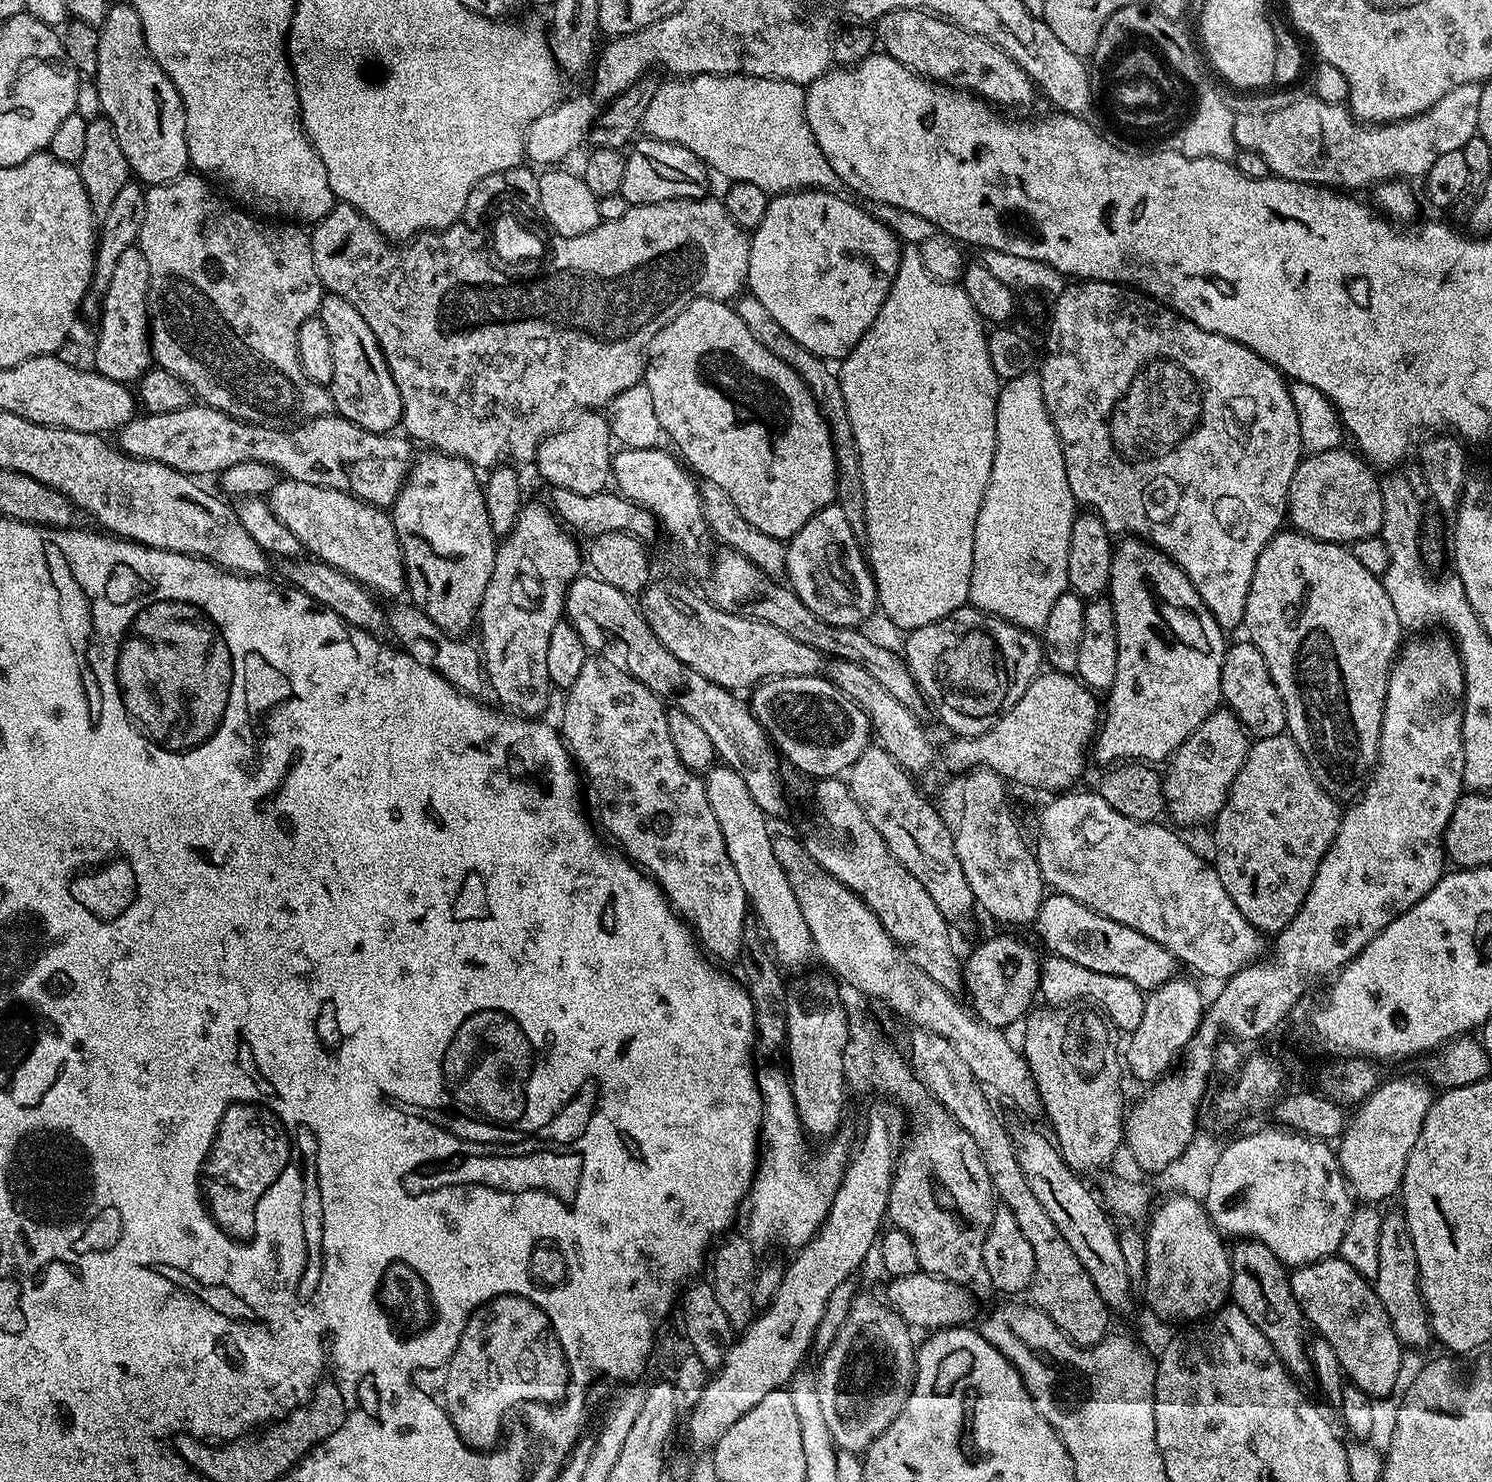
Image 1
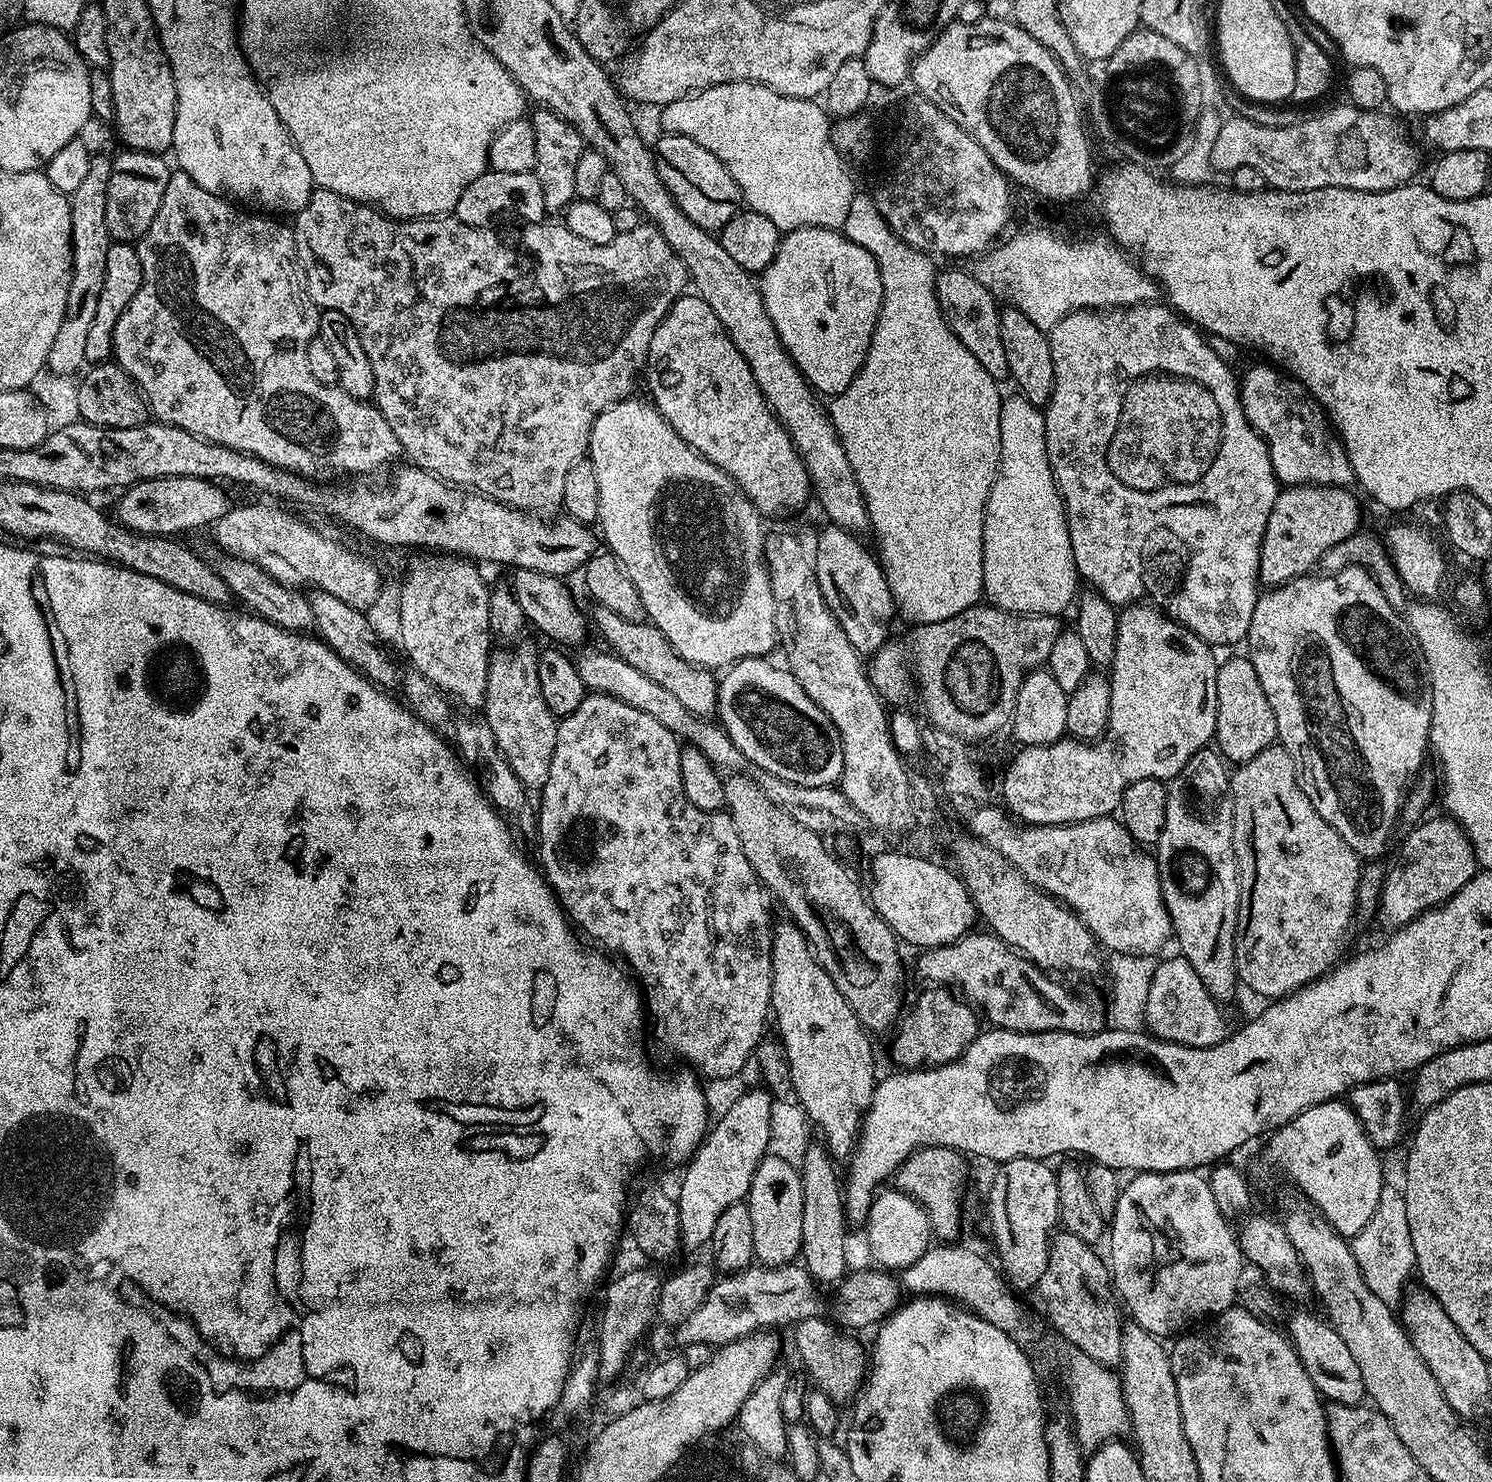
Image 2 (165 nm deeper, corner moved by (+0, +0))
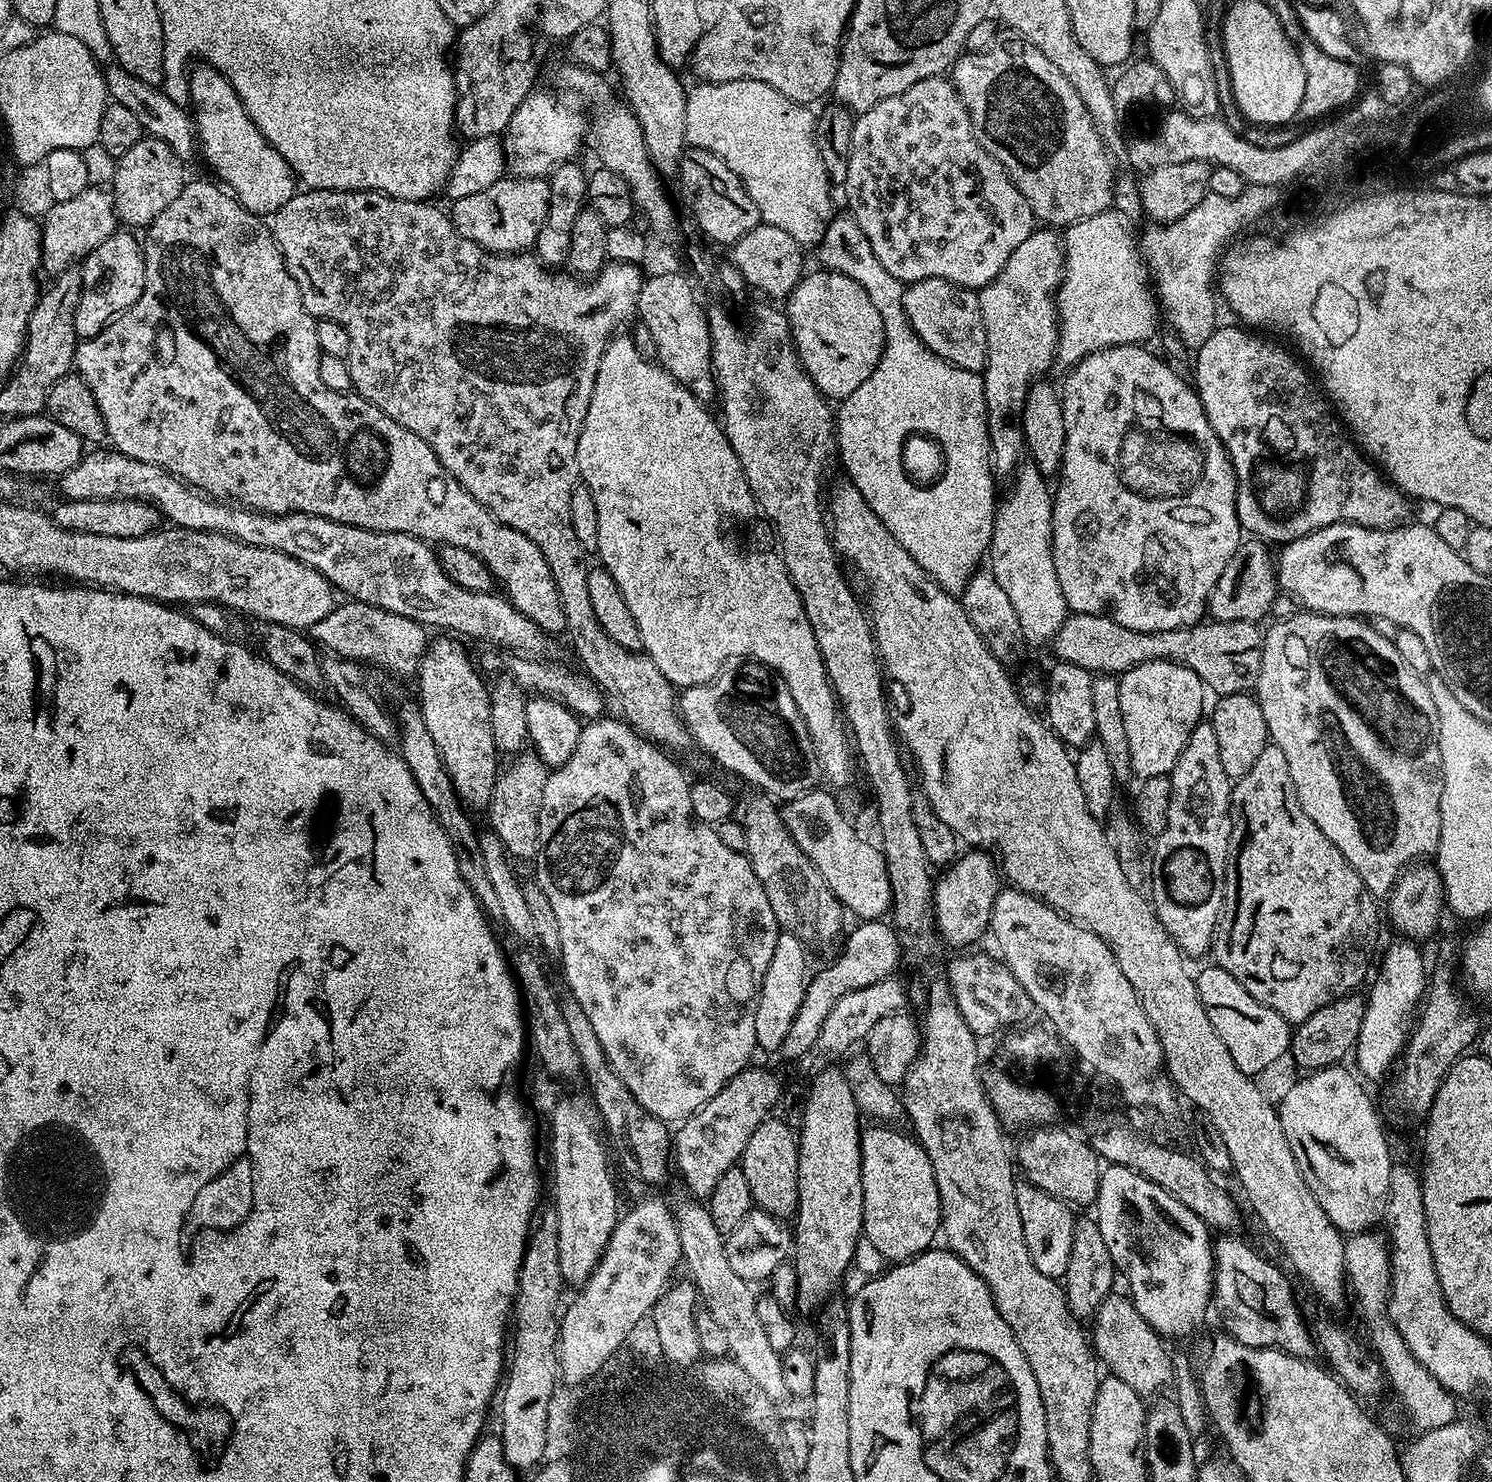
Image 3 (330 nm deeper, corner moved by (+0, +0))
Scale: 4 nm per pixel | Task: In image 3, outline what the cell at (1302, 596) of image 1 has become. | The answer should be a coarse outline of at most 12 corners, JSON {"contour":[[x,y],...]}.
{"contour":[[1359,616],[1263,633],[1302,810],[1384,898],[1440,841],[1428,680]]}

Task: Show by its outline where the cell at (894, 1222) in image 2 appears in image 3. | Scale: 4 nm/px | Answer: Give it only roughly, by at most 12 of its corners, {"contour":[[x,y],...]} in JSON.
{"contour":[[861,1133],[863,1237],[889,1263],[939,1235],[918,1140]]}

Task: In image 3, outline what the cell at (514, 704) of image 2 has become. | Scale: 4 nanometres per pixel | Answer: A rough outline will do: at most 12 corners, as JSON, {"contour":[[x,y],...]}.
{"contour":[[524,750],[494,786],[490,831],[535,861],[547,764]]}

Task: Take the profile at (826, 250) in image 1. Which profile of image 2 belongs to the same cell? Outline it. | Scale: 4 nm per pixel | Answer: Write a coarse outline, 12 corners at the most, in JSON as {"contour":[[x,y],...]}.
{"contour":[[835,228],[781,239],[758,287],[821,397],[880,317],[870,250]]}

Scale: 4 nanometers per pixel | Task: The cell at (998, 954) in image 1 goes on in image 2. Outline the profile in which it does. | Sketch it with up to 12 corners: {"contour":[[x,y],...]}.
{"contour":[[944,986],[900,1018],[892,1058],[904,1070],[956,1060],[979,1015]]}

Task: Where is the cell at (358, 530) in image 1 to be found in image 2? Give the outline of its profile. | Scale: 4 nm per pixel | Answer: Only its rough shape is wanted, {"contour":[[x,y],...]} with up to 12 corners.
{"contour":[[233,506],[217,546],[368,610],[380,572],[292,512]]}

